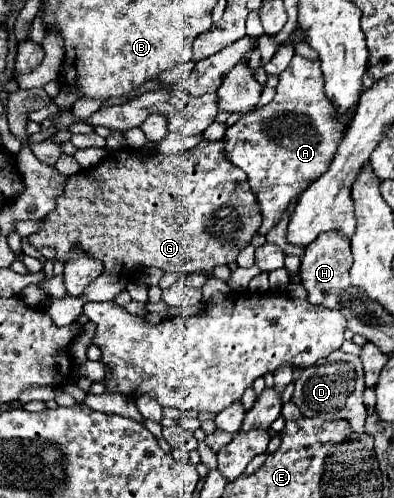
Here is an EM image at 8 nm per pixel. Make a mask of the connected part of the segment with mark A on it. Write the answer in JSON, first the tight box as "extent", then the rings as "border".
{"extent":[224,55,354,235],"border":[[[294,55],[290,65],[280,73],[276,97],[268,105],[248,111],[242,119],[228,127],[224,135],[224,151],[226,157],[248,175],[250,189],[260,203],[260,235],[266,235],[278,223],[278,219],[282,219],[288,205],[296,201],[302,191],[306,191],[308,185],[330,167],[352,117],[354,111],[340,119],[338,111],[324,95],[320,61]]]}

